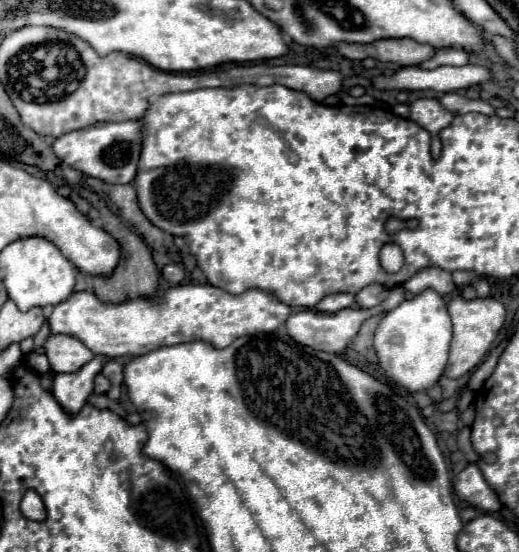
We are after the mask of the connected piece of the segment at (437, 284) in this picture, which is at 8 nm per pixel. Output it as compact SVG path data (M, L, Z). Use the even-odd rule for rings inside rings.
M429 267L429 269L419 271L409 281L405 281L403 287L407 291L411 291L413 295L419 295L425 289L433 289L439 295L453 295L457 291L457 285L453 283L451 273L447 273L443 269L437 269L437 267Z

